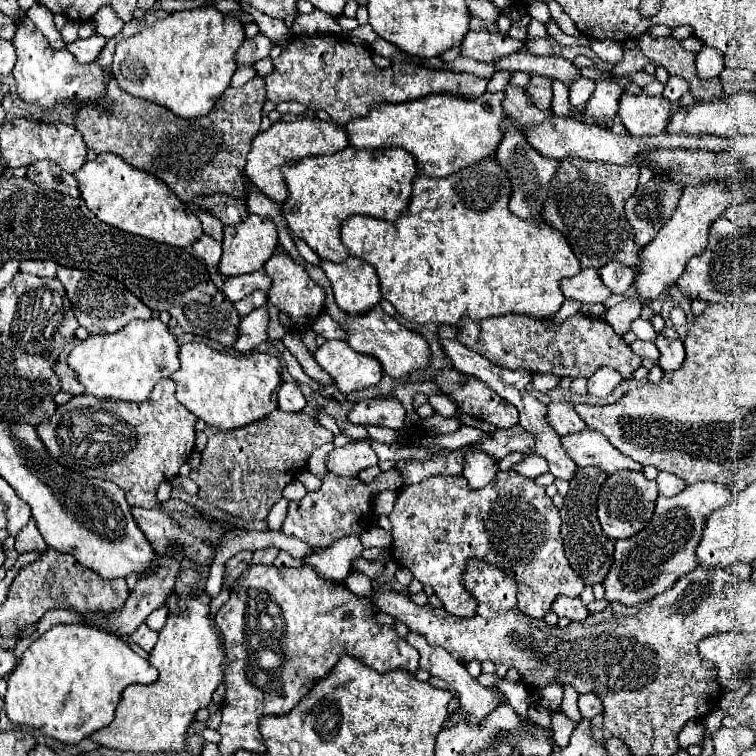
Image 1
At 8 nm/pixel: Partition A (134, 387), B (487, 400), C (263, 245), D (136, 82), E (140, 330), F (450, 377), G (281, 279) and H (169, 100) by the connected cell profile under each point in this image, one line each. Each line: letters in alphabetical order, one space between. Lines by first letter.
A E
B F
C
D H
G

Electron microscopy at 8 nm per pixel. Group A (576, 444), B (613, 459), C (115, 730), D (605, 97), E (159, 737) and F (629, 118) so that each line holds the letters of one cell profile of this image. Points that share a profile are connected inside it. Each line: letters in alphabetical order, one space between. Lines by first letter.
A B
C E
D
F

